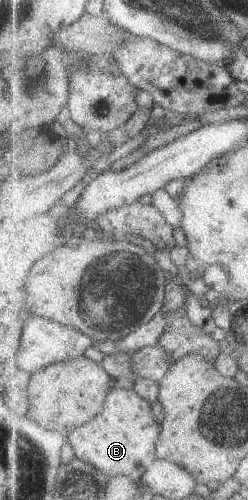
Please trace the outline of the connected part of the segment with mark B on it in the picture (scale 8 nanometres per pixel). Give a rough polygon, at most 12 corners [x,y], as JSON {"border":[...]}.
{"border":[[136,389],[69,432],[77,458],[141,483],[163,425]]}

